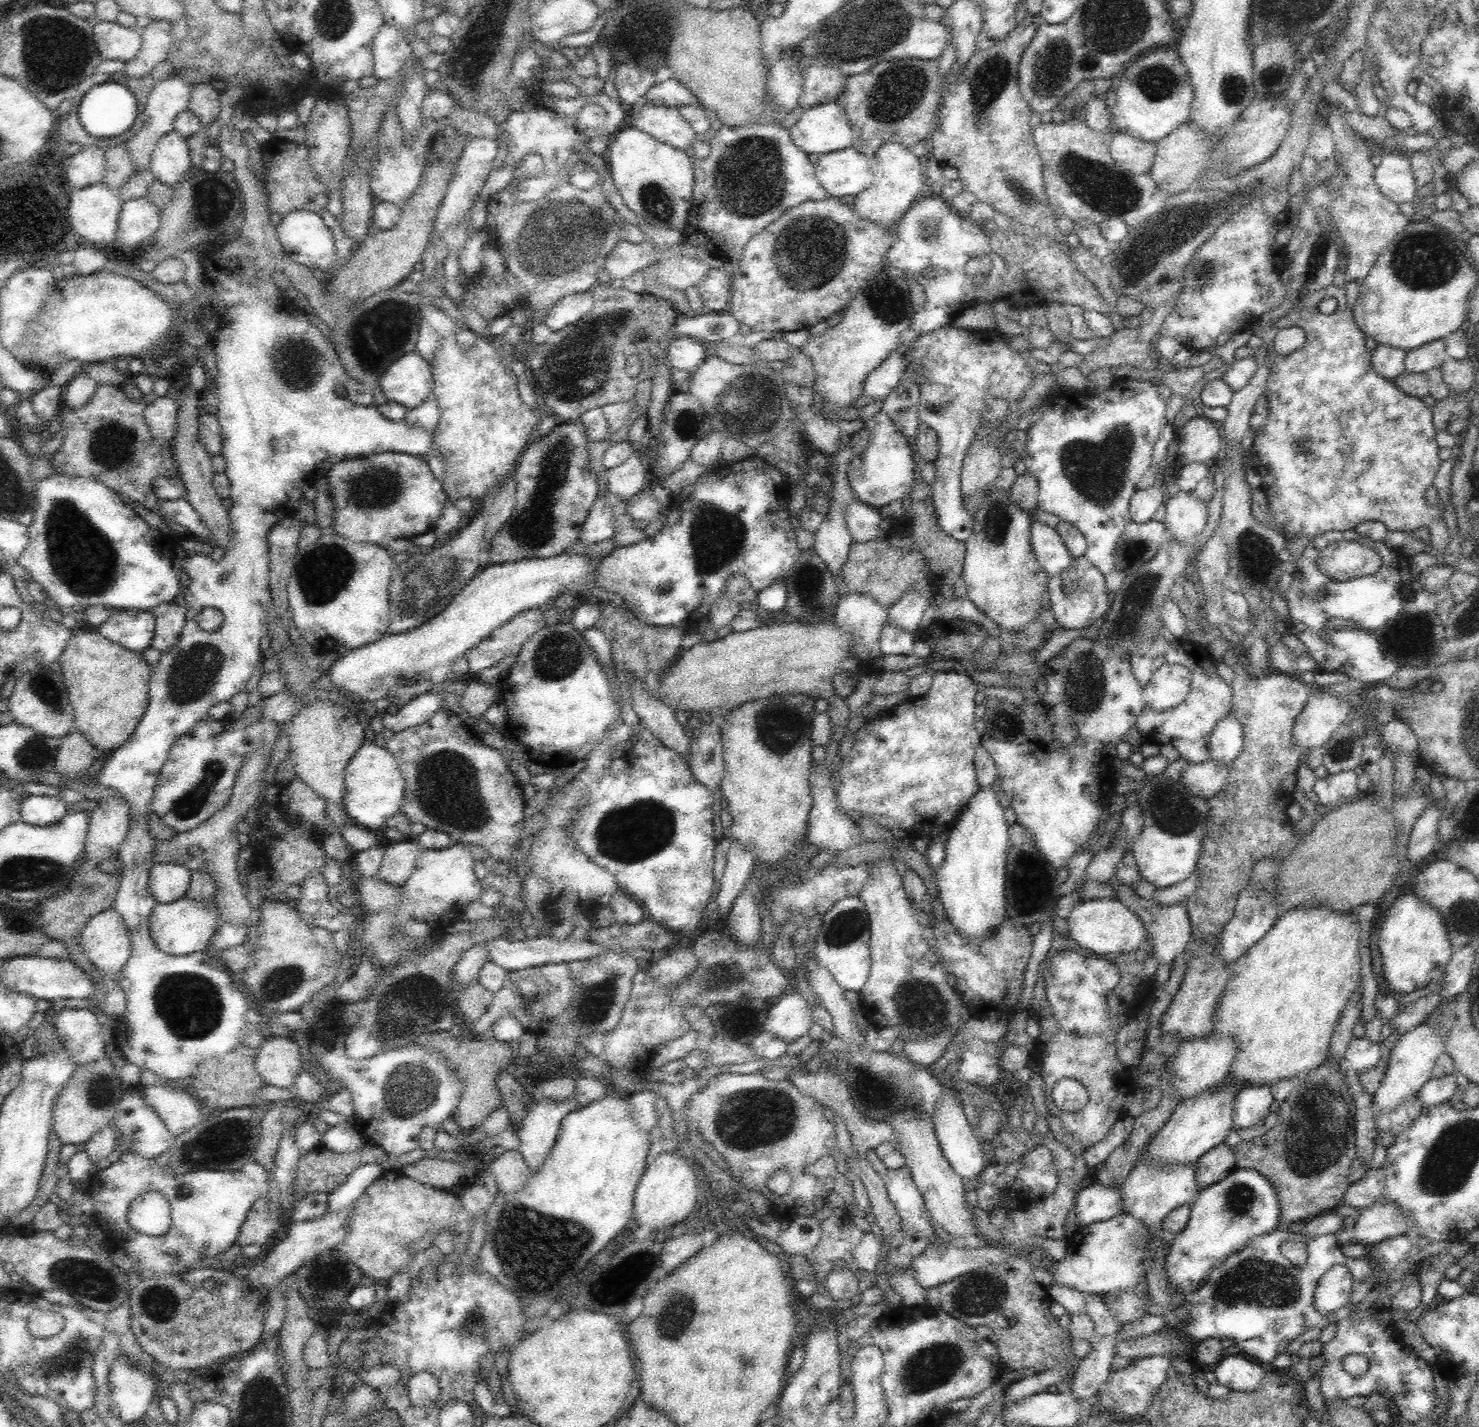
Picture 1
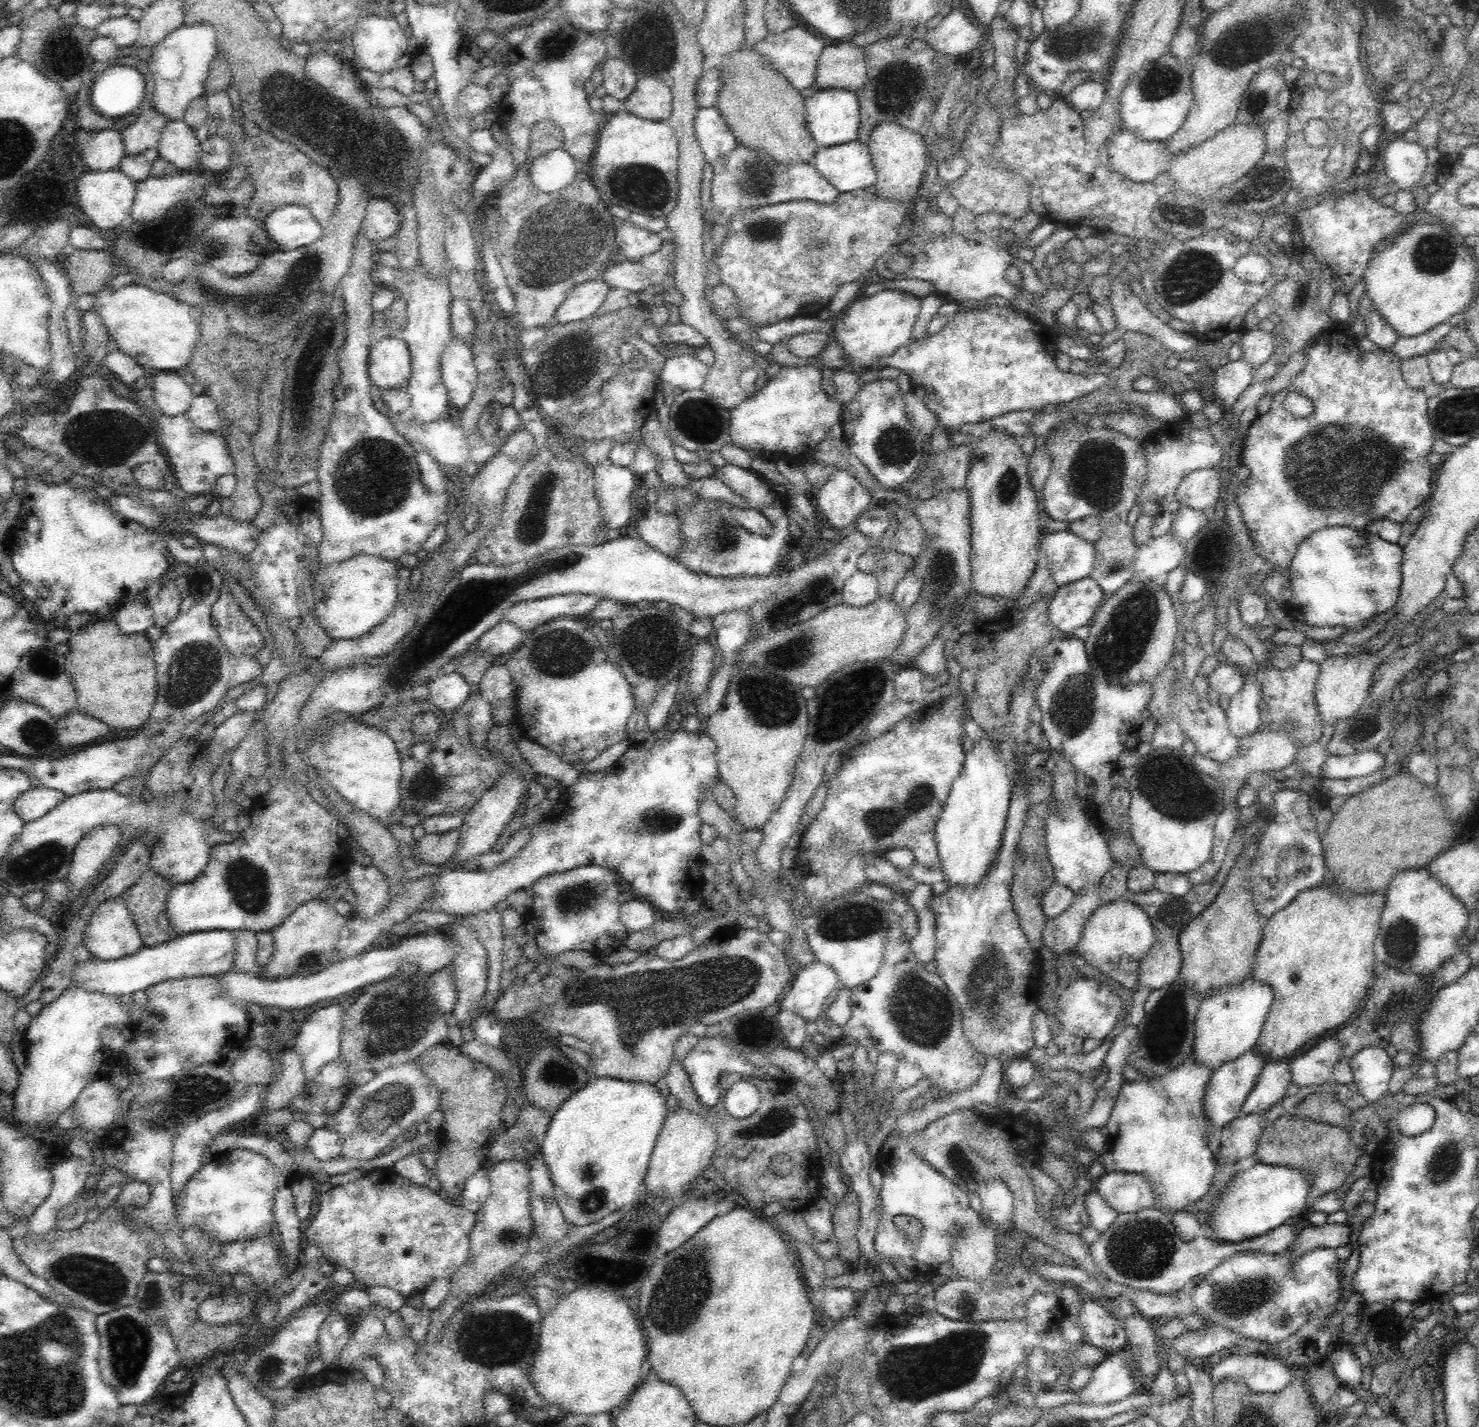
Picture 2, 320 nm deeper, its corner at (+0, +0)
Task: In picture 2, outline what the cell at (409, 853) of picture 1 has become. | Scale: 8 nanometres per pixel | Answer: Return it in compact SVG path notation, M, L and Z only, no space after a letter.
M460 829L441 835L425 833L416 842L416 854L413 858L418 864L444 864L454 855L460 840Z

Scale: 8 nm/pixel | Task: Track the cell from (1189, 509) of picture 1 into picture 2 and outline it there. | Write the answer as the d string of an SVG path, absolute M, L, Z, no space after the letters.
M1172 533L1150 537L1148 542L1137 545L1134 572L1138 580L1163 582L1164 576L1184 561L1185 543L1176 540Z

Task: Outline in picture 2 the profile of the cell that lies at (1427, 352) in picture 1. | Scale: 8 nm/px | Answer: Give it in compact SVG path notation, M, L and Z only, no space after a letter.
M1446 321L1418 334L1418 336L1399 336L1389 351L1399 356L1401 360L1418 355L1427 355L1429 352L1440 349L1444 336L1450 332L1452 327L1449 321Z

